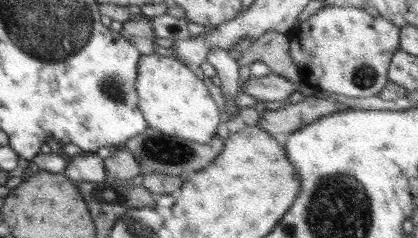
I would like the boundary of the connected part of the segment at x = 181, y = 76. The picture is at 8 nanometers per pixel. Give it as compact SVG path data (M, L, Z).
M155 52L140 55L136 92L138 92L140 112L146 124L154 131L200 144L209 143L217 135L221 113L214 98L210 96L202 76L194 73L182 61Z

